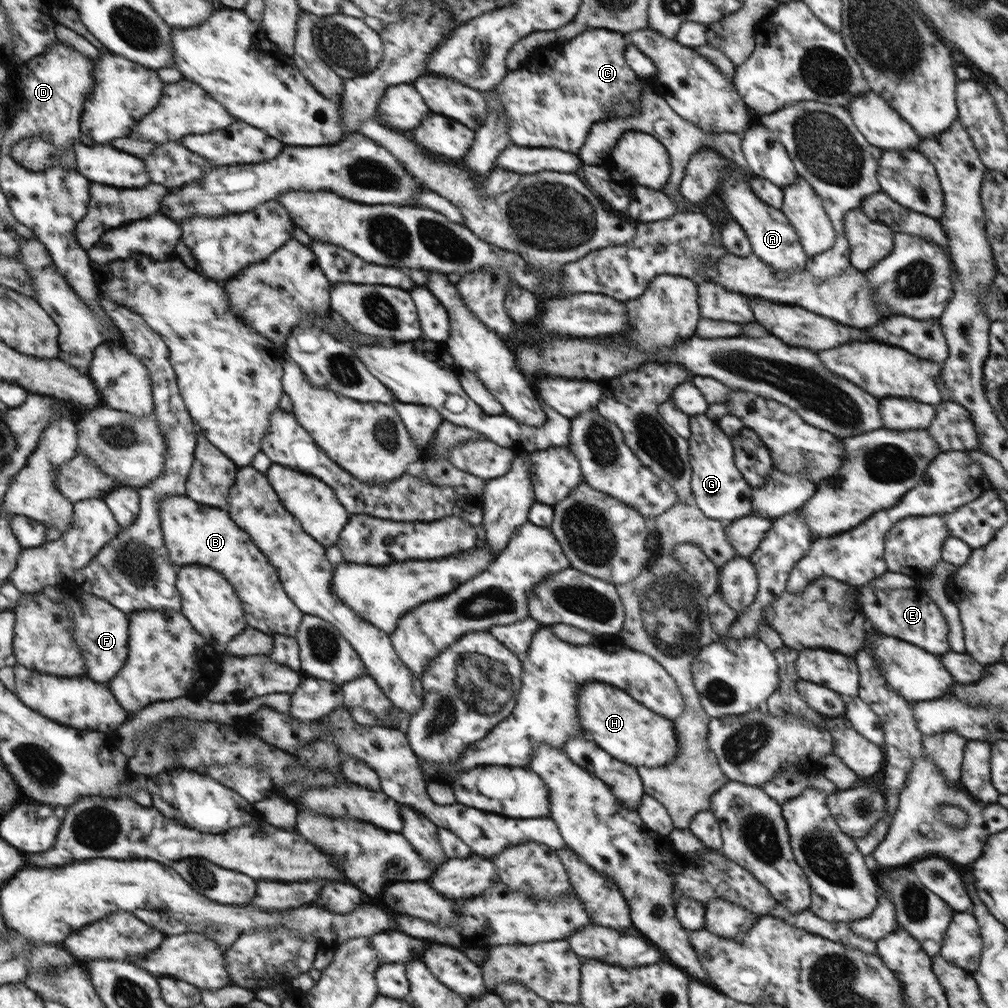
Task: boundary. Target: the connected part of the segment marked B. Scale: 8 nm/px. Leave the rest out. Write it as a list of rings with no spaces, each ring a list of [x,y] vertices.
[[[187,495],[164,497],[160,511],[167,545],[171,548],[171,560],[178,570],[196,564],[213,567],[235,584],[249,614],[250,625],[270,635],[298,635],[306,613],[288,594],[270,557],[236,522],[230,511],[201,504]]]

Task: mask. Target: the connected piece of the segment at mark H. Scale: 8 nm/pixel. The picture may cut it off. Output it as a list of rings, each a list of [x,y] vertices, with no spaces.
[[[585,682],[579,690],[578,706],[584,732],[610,756],[632,766],[648,768],[671,764],[677,758],[680,744],[674,720],[652,712],[630,693],[604,682]]]

